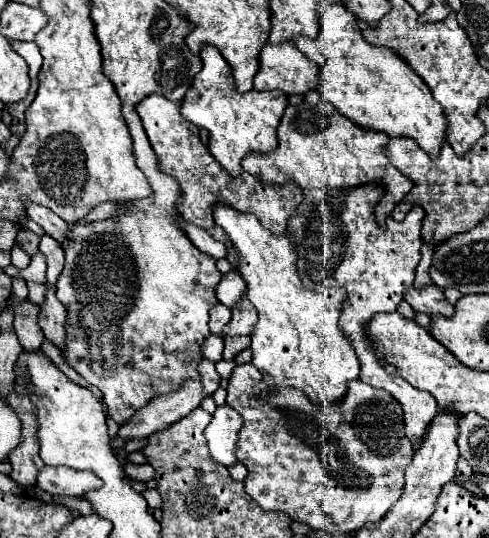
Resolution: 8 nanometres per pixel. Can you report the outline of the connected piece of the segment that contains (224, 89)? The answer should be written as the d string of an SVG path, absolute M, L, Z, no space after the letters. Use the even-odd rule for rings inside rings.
M203 47L201 61L203 69L197 73L193 85L189 87L181 103L181 115L193 125L205 127L209 131L211 155L231 177L239 177L241 161L245 155L269 153L277 147L277 127L287 107L287 95L281 91L255 89L245 95L237 93L231 67L215 47Z

